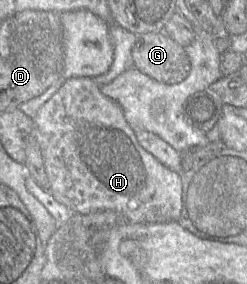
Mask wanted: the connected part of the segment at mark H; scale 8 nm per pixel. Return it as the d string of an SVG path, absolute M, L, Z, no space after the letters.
M74 77L40 108L33 119L33 134L40 147L49 181L49 192L77 214L112 210L128 223L178 221L183 208L180 173L164 166L138 142L120 105L106 97L92 78Z

